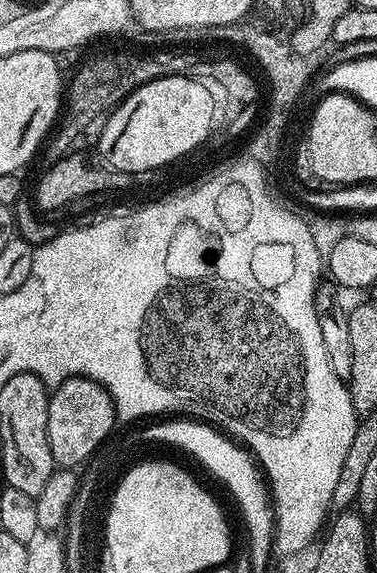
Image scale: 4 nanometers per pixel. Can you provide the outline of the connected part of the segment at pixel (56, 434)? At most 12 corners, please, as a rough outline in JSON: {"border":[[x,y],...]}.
{"border":[[69,377],[50,393],[48,443],[79,467],[116,429],[100,383]]}

